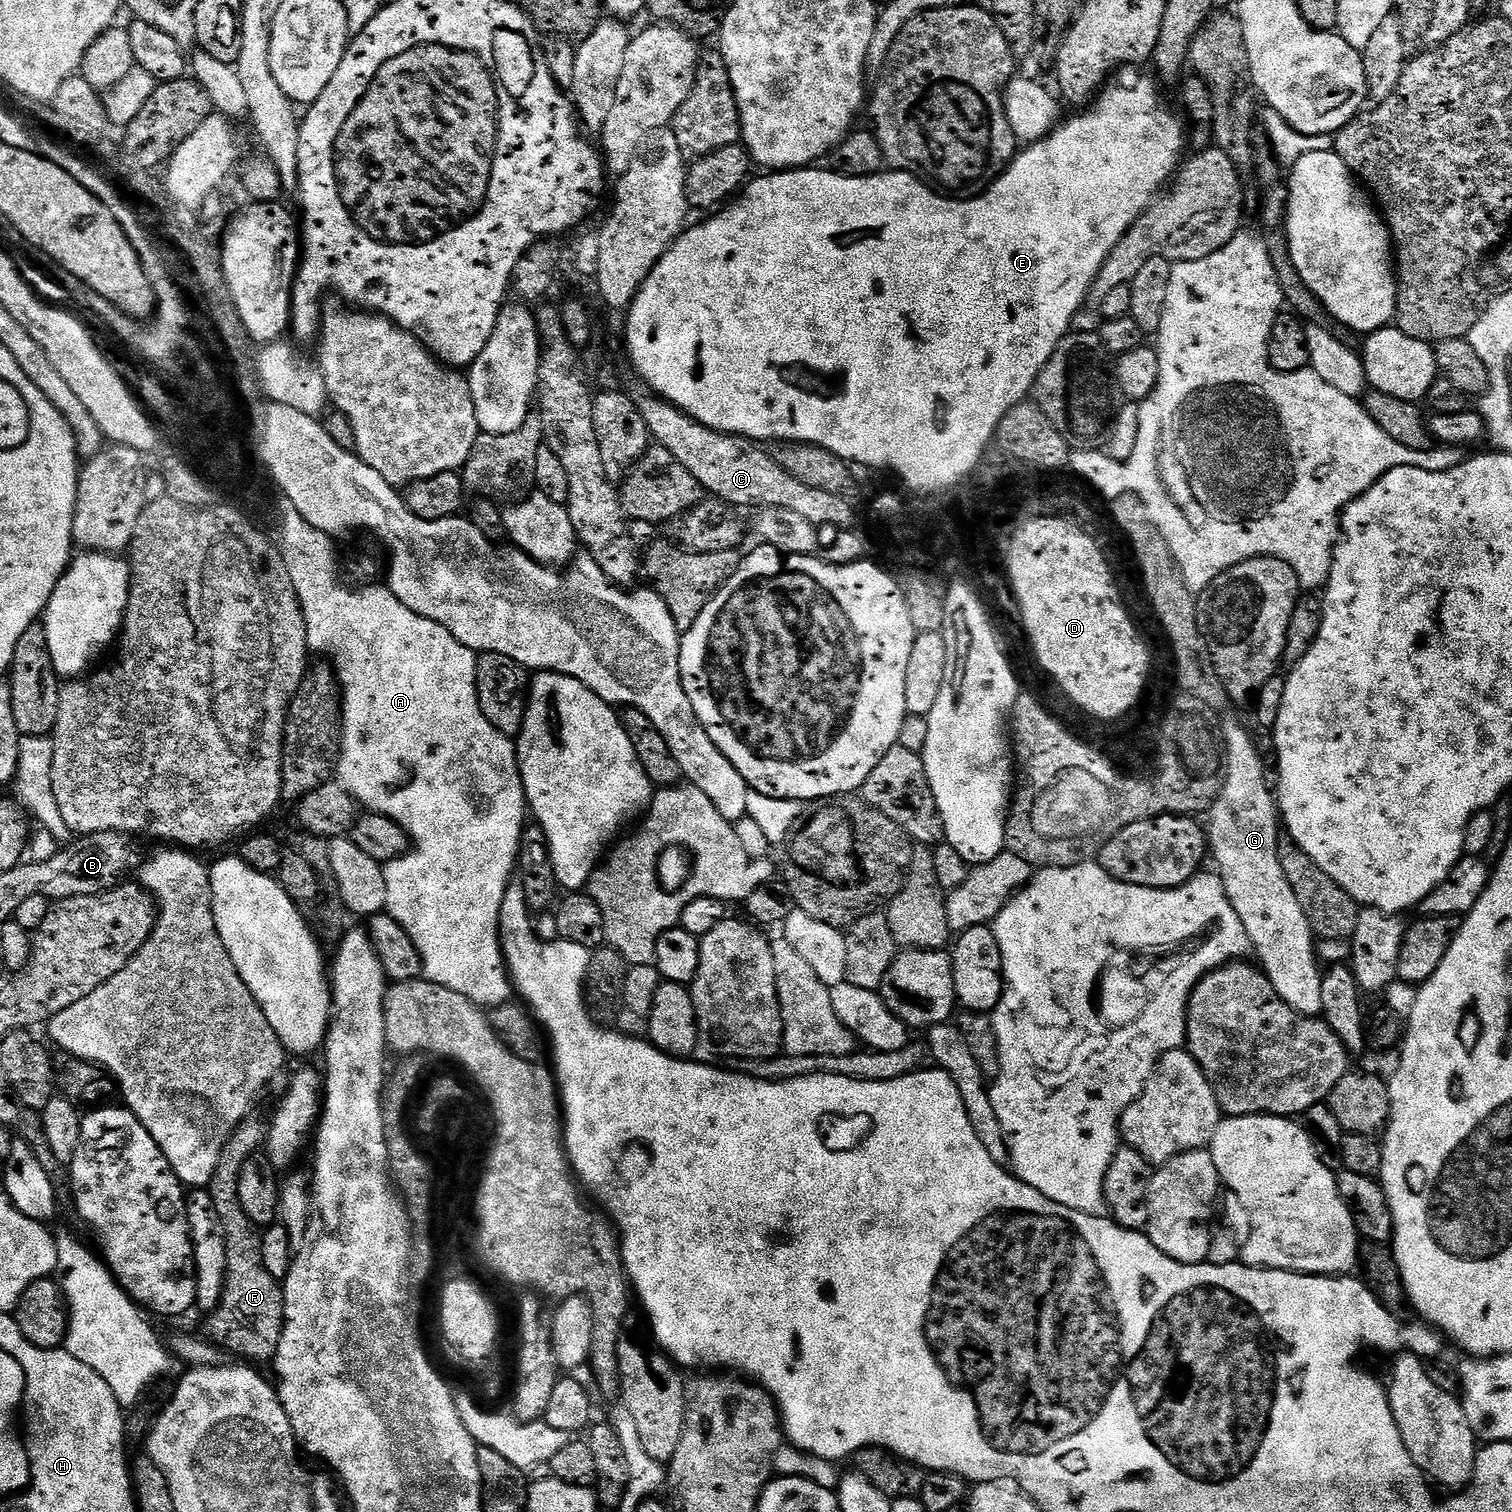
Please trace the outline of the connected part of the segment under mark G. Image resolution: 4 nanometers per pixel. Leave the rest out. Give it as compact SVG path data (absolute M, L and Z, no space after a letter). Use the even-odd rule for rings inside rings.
M1228 720L1224 728L1222 724L1222 747L1226 757L1226 771L1222 776L1224 785L1211 801L1208 824L1206 820L1211 859L1216 859L1215 867L1225 884L1226 894L1234 910L1238 910L1238 918L1242 918L1242 926L1246 926L1254 954L1260 958L1262 970L1270 978L1274 990L1278 990L1280 997L1295 1012L1319 1017L1322 1013L1322 968L1319 968L1318 948L1315 943L1312 945L1313 930L1306 922L1306 914L1302 914L1302 906L1298 906L1298 898L1294 898L1294 890L1290 890L1290 882L1286 882L1286 874L1282 870L1282 821L1269 777L1268 780L1264 777L1264 764L1260 761L1260 752L1251 734L1238 721Z

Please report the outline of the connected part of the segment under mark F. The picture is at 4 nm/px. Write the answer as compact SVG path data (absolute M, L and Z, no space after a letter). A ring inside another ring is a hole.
M249 1118L236 1127L236 1133L228 1139L218 1158L214 1178L206 1186L206 1191L214 1198L214 1207L218 1209L218 1214L222 1218L224 1237L226 1238L224 1293L220 1299L220 1305L207 1317L208 1332L206 1331L206 1336L217 1348L225 1353L233 1352L236 1355L233 1357L239 1358L241 1361L268 1360L268 1362L272 1362L275 1361L278 1342L282 1338L282 1330L284 1329L284 1290L281 1281L275 1280L266 1271L266 1265L262 1262L261 1229L254 1222L250 1222L250 1218L246 1218L246 1214L242 1210L242 1202L238 1202L238 1174L242 1174L242 1166L246 1166L250 1157L257 1155L265 1147L265 1141L268 1139L269 1129L266 1127L265 1121L256 1119Z

